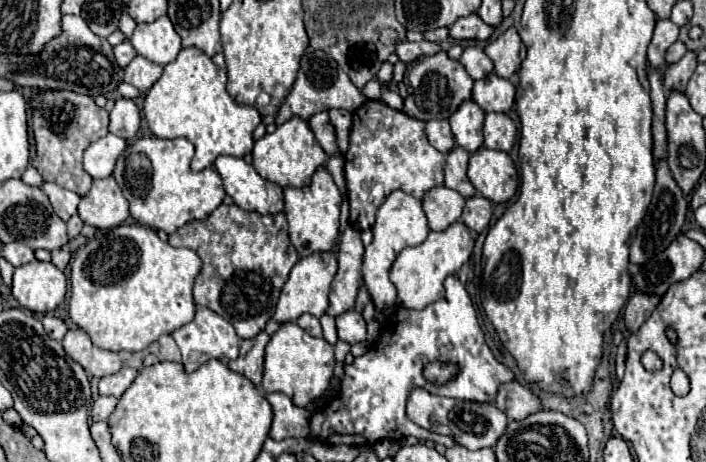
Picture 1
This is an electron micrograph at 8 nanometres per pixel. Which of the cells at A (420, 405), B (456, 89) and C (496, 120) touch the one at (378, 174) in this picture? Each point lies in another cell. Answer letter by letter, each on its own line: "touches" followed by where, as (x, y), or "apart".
A: apart
B: touches (413, 117)
C: apart

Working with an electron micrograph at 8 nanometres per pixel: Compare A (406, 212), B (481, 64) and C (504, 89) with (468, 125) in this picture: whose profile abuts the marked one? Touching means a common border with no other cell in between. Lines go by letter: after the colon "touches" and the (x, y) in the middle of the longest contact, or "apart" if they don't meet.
A: apart
B: apart
C: touches (478, 105)

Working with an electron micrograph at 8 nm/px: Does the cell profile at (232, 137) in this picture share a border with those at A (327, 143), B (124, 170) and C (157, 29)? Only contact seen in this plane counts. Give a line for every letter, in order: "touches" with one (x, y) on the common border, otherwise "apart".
A: apart
B: touches (194, 150)
C: touches (174, 59)

